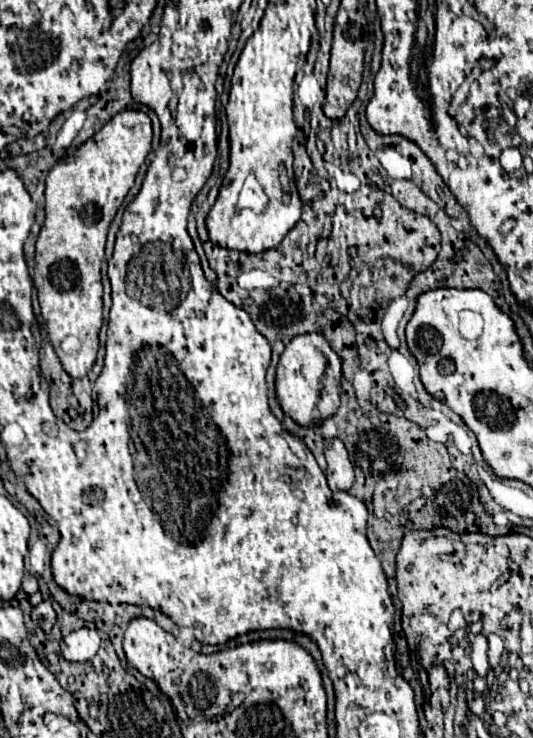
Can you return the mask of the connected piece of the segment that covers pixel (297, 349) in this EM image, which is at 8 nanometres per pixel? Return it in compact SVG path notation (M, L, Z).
M323 334L295 336L283 350L277 364L277 402L299 426L317 426L333 416L339 408L337 384L341 382L341 358L329 346Z

